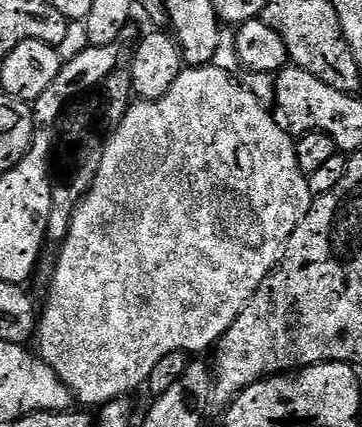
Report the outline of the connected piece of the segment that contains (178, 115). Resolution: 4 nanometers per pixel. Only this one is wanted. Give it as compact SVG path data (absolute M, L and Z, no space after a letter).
M223 66L205 68L184 67L183 72L169 86L169 94L160 100L139 100L132 103L119 125L107 136L104 157L92 186L72 214L68 234L58 245L59 257L55 260L55 273L51 276L51 289L47 292L47 305L42 305L37 320L38 355L69 386L72 397L80 405L102 406L111 400L130 397L130 392L142 389L153 366L165 358L165 354L185 352L203 354L207 347L218 345L219 339L233 326L237 314L253 298L253 294L265 282L283 256L283 248L289 242L293 230L311 209L312 194L307 185L308 173L301 170L295 153L295 140L281 126L277 126L268 105L257 102L242 83L239 84Z

